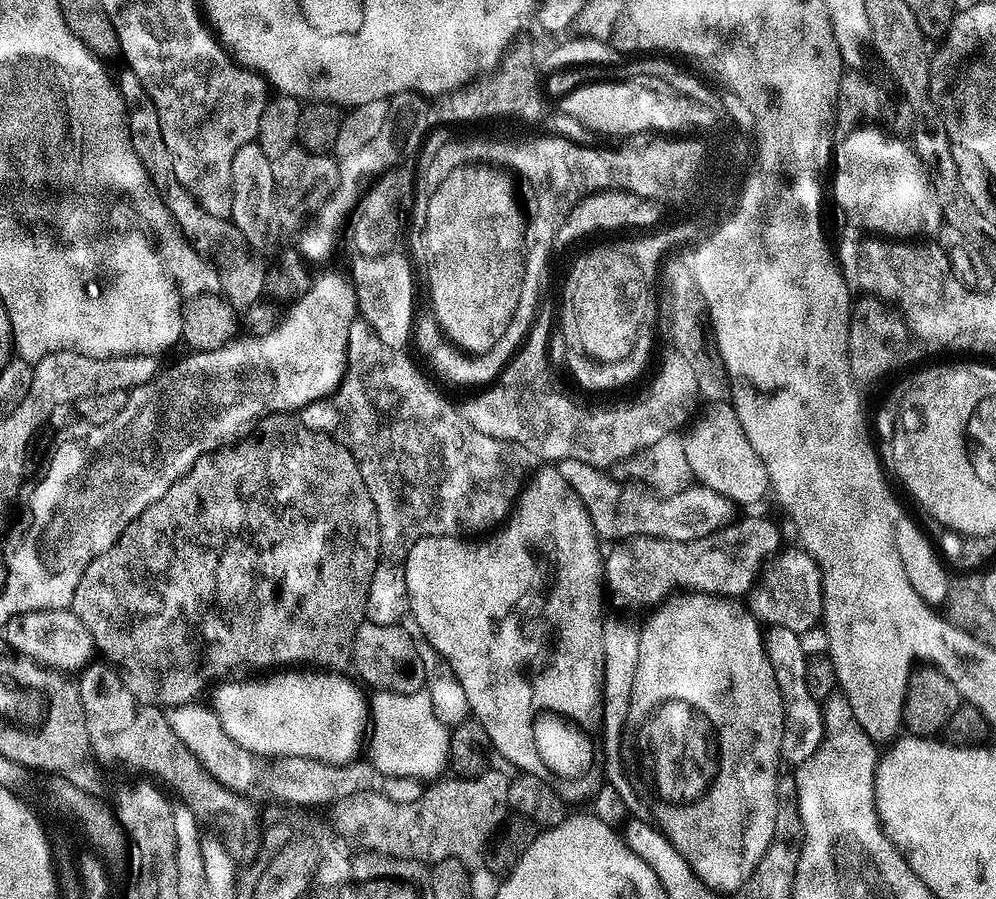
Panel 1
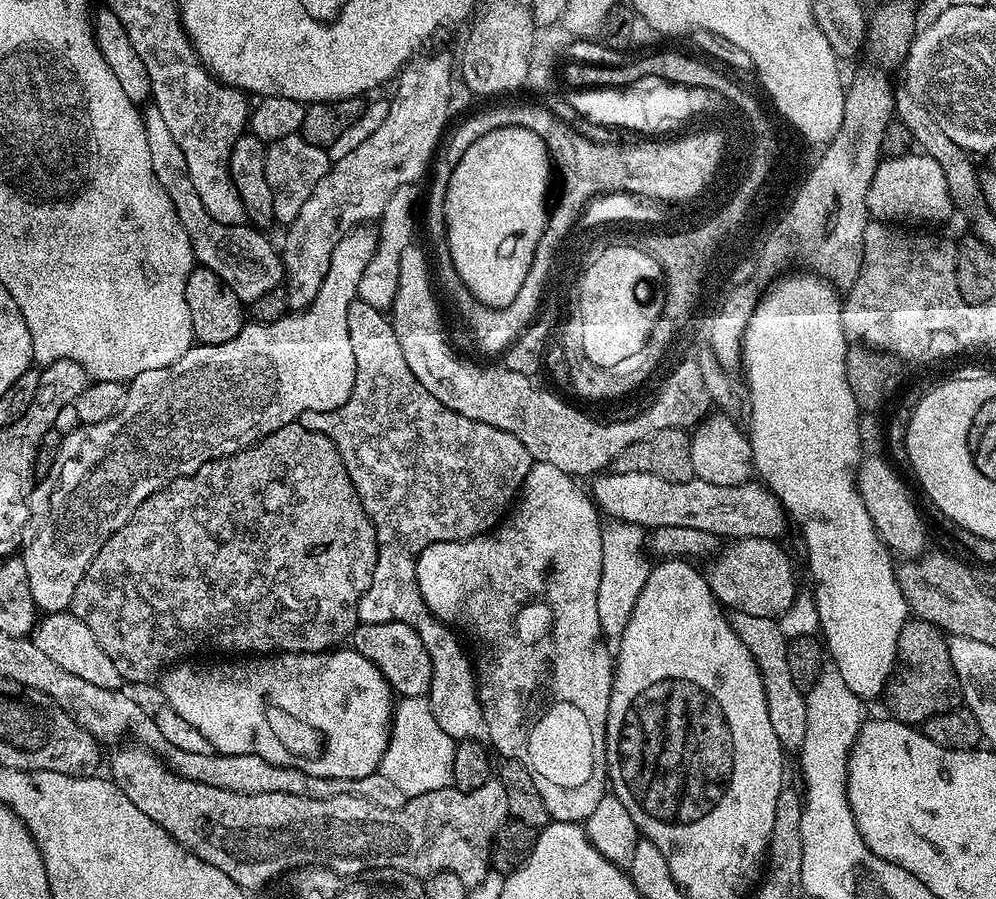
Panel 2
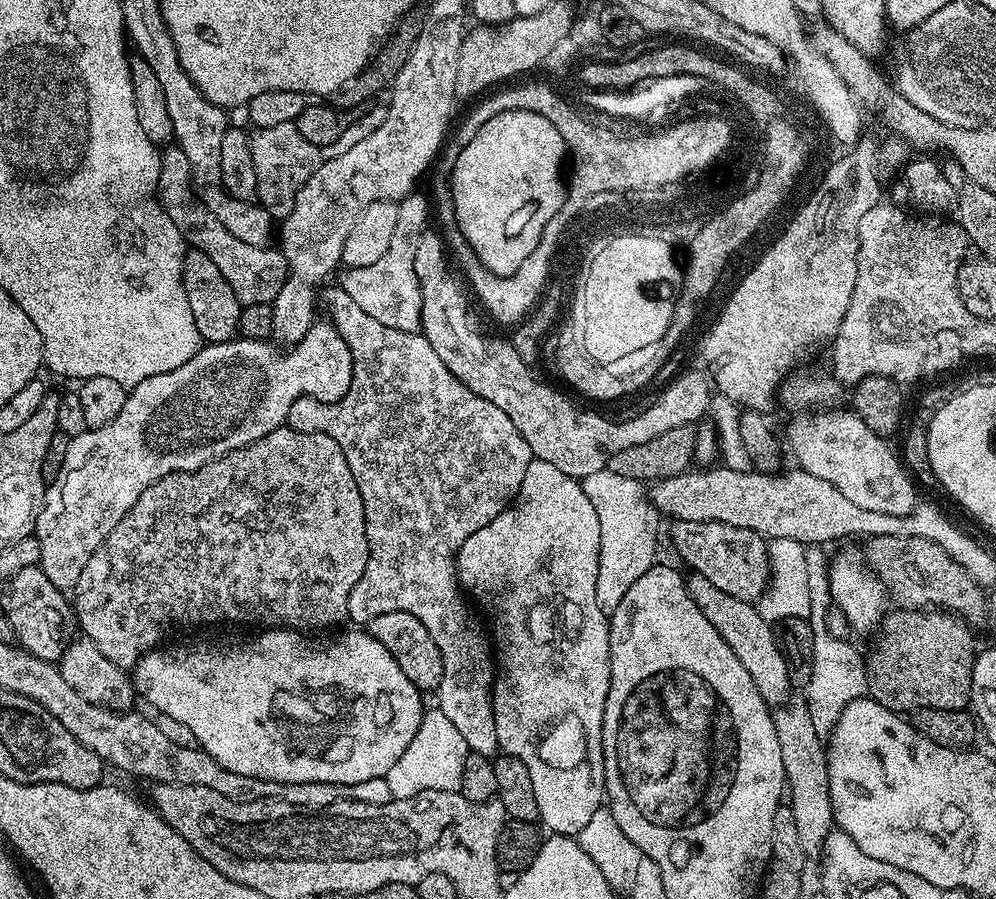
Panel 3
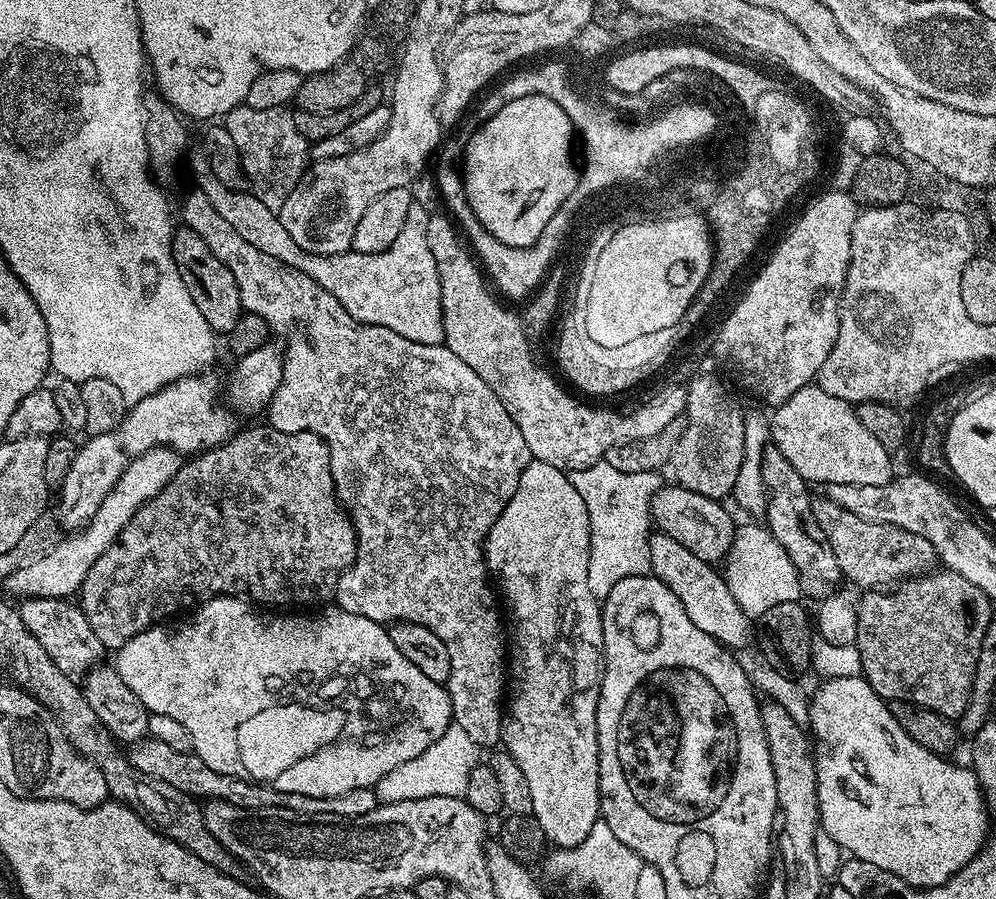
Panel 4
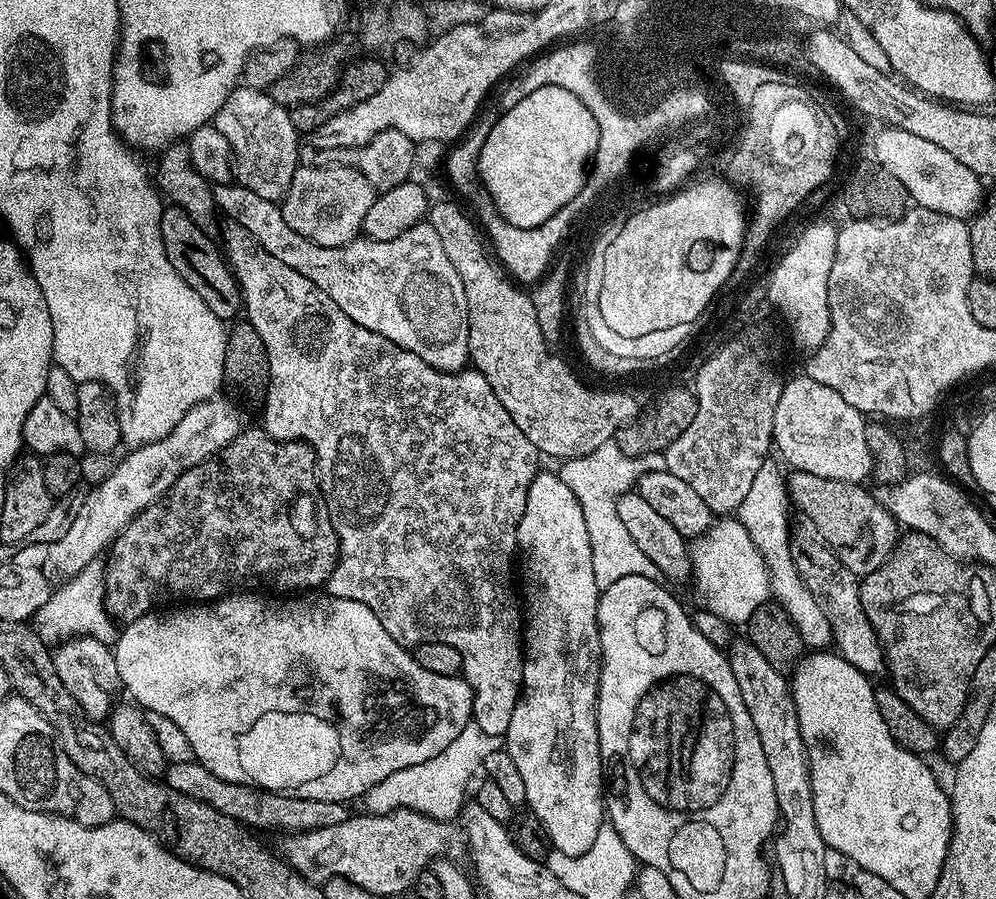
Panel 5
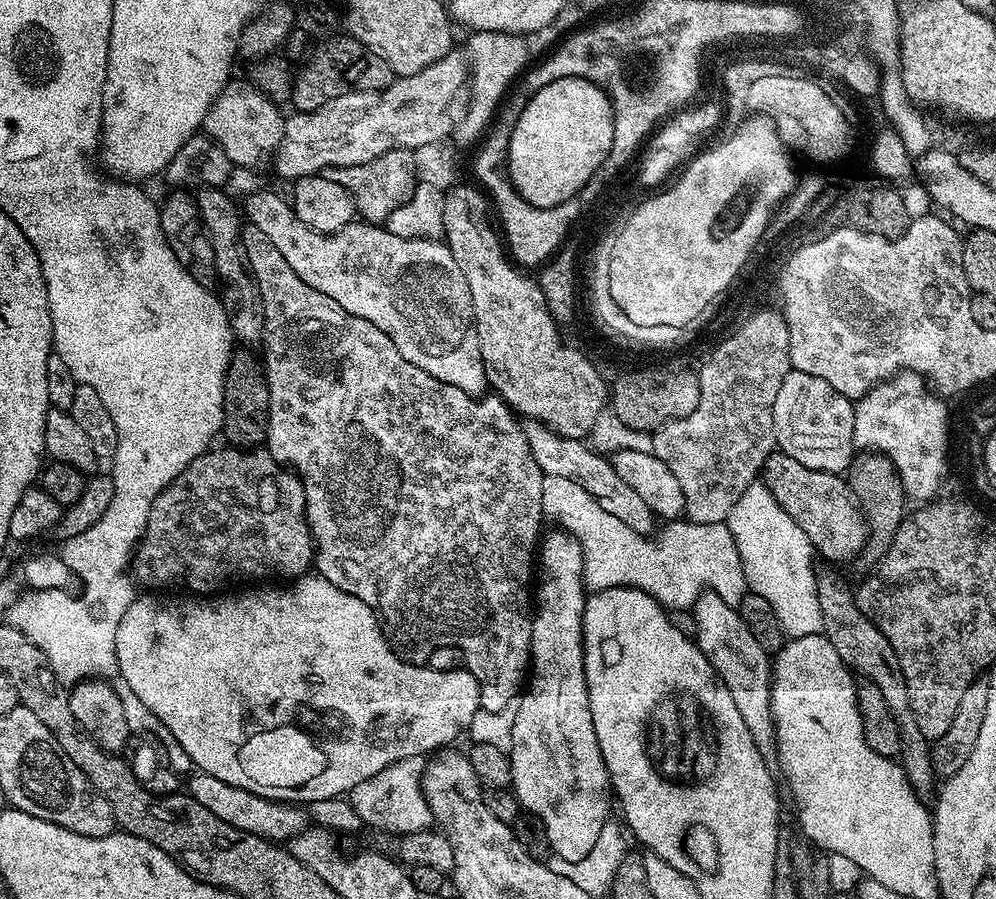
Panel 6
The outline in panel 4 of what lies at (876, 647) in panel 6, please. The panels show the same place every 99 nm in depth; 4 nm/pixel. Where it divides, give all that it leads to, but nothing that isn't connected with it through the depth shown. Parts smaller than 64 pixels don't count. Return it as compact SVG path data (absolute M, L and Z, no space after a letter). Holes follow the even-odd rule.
M770 444L763 454L762 476L767 488L767 506L764 513L766 527L773 538L783 545L790 560L794 563L794 568L798 570L799 586L801 593L807 598L816 598L823 600L837 590L839 584L843 581L841 567L838 566L837 555L834 554L833 547L830 546L829 539L826 538L825 531L818 525L817 519L814 518L813 497L809 494L809 483L804 480L798 470L787 461L786 456L782 454L776 445Z

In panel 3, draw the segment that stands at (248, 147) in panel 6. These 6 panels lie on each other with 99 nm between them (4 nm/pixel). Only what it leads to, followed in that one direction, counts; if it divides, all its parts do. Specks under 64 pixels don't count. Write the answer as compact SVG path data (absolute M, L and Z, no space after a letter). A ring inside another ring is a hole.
M295 123L269 128L257 128L251 133L250 154L254 158L254 174L258 178L256 200L273 218L283 218L294 210L296 196L302 186L314 174L322 159L321 149L315 148L302 134Z

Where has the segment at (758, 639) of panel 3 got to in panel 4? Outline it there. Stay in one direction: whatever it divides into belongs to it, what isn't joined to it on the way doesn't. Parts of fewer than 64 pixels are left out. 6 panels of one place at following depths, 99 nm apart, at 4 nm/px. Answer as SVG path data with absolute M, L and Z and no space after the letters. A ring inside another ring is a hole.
M659 530L649 535L651 575L658 577L670 590L674 590L674 598L682 602L682 610L686 610L690 622L702 630L702 634L710 634L718 643L729 650L744 648L748 639L753 639L753 621L738 606L734 594L730 594L730 586L723 575L713 565L697 558L691 550L686 550L682 542L670 538L670 534Z

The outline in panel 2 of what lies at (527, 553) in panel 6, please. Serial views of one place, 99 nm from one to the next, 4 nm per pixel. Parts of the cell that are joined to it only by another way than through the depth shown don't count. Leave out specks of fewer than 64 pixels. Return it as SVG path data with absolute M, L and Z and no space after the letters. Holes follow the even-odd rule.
M155 106L143 109L146 143L150 145L150 162L154 162L154 174L158 182L162 182L162 190L170 194L170 202L174 202L174 210L190 238L192 255L203 267L214 270L238 294L241 302L251 302L262 298L270 290L281 287L284 279L284 265L281 253L263 236L256 226L243 224L223 224L218 222L202 206L202 198L198 198L198 190L194 190L194 182L190 182L186 170L186 154L182 154L182 146L174 142L174 134L166 127L162 114L158 114ZM357 298L350 306L348 321L356 363L354 390L342 407L332 412L307 412L300 416L298 423L334 442L376 531L378 558L370 590L366 590L358 602L359 623L406 622L406 626L414 629L432 659L432 681L427 698L434 710L434 722L438 722L452 740L484 742L488 740L488 727L482 714L473 661L461 637L449 625L437 620L426 606L416 581L416 560L426 546L468 540L495 528L524 487L524 479L534 461L514 434L486 426L486 422L474 422L442 406L435 391L425 388L406 364L392 321L381 309Z

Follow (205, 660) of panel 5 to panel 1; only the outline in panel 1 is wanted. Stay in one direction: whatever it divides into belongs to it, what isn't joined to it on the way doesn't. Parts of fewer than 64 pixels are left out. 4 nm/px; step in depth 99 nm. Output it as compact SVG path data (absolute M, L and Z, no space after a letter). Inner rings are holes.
M276 670L271 674L261 675L264 676L261 680L236 680L240 678L232 678L227 682L217 683L215 687L211 689L211 692L213 692L210 708L215 712L218 722L222 724L222 730L224 730L234 742L238 742L238 746L242 746L255 757L279 758L282 756L297 756L298 758L314 758L318 762L326 762L327 764L350 764L359 757L356 755L359 754L360 748L362 752L362 749L365 747L366 733L370 728L370 704L366 696L364 700L365 689L361 687L351 675L349 675L350 677L344 675L348 674L341 674L336 670Z

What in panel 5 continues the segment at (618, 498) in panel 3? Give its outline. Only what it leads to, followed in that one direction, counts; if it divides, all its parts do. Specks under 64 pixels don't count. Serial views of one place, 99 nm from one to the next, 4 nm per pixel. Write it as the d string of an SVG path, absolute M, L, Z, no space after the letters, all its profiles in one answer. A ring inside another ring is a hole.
M585 456L581 460L566 460L559 465L558 475L566 486L578 498L578 506L582 506L582 518L586 518L586 530L590 534L590 554L594 558L594 582L601 590L608 588L618 578L630 578L630 574L639 576L657 575L654 562L634 546L634 538L626 526L622 526L622 518L618 518L618 510L612 512L612 496L608 496L608 488L612 488L612 476L596 476L596 468L592 468L592 460Z

